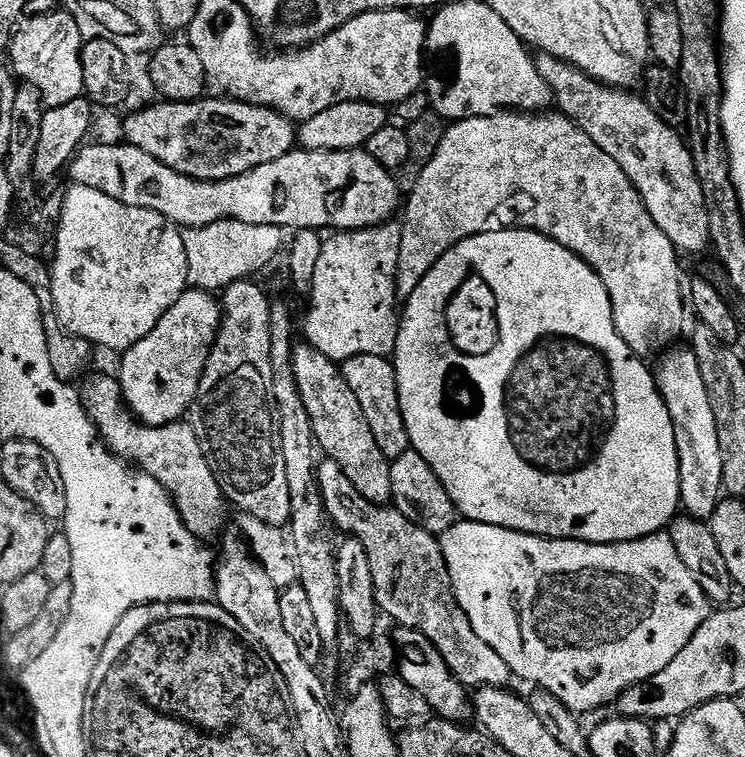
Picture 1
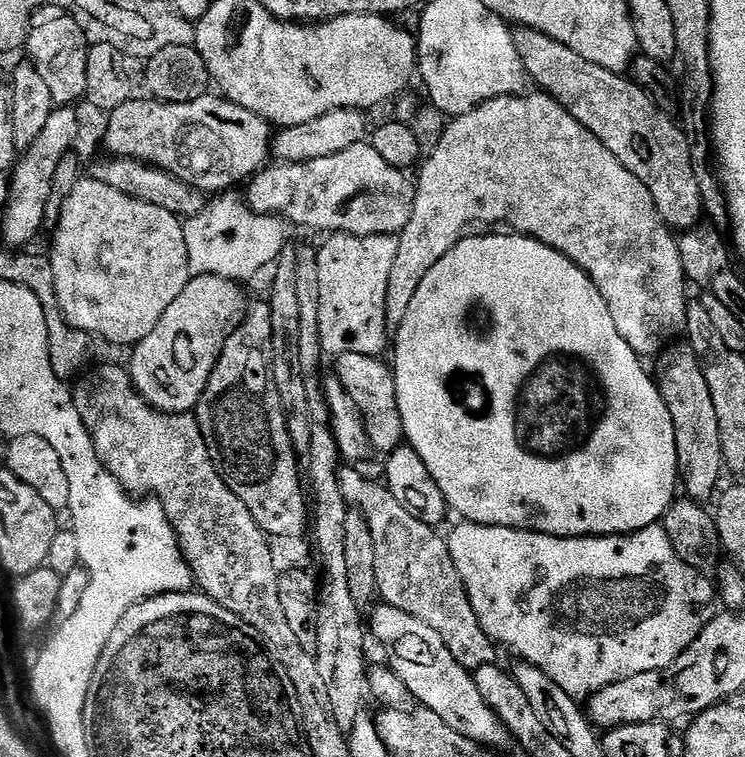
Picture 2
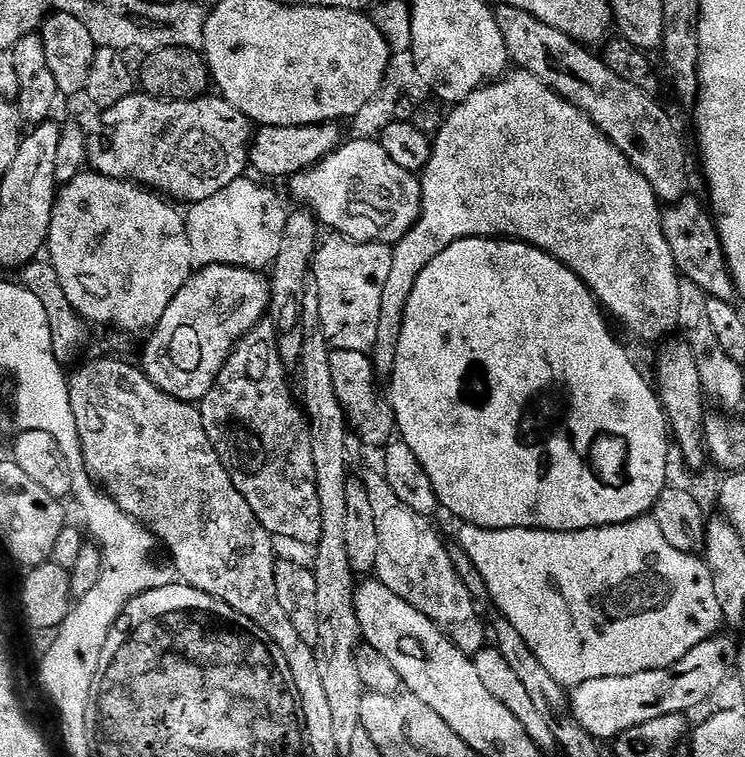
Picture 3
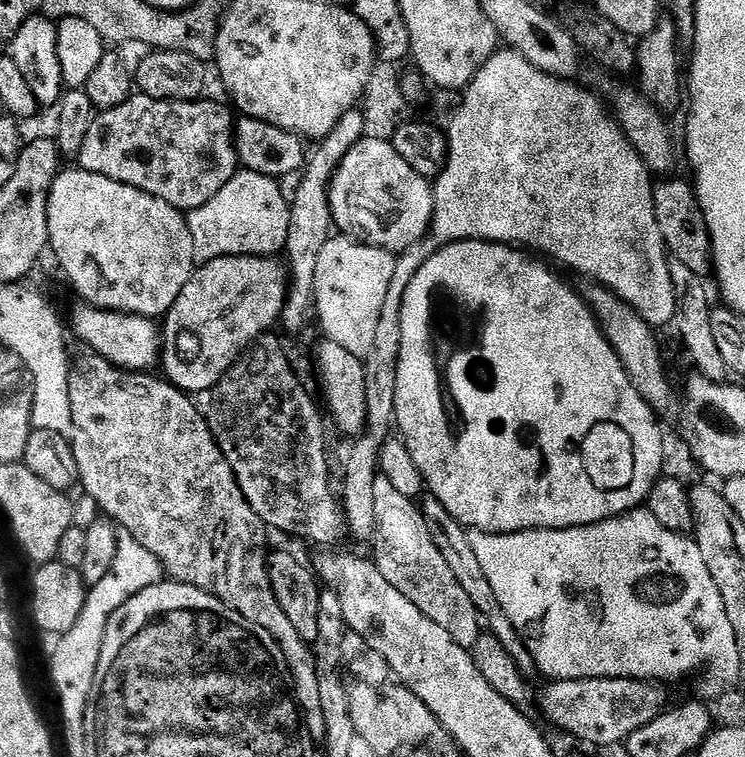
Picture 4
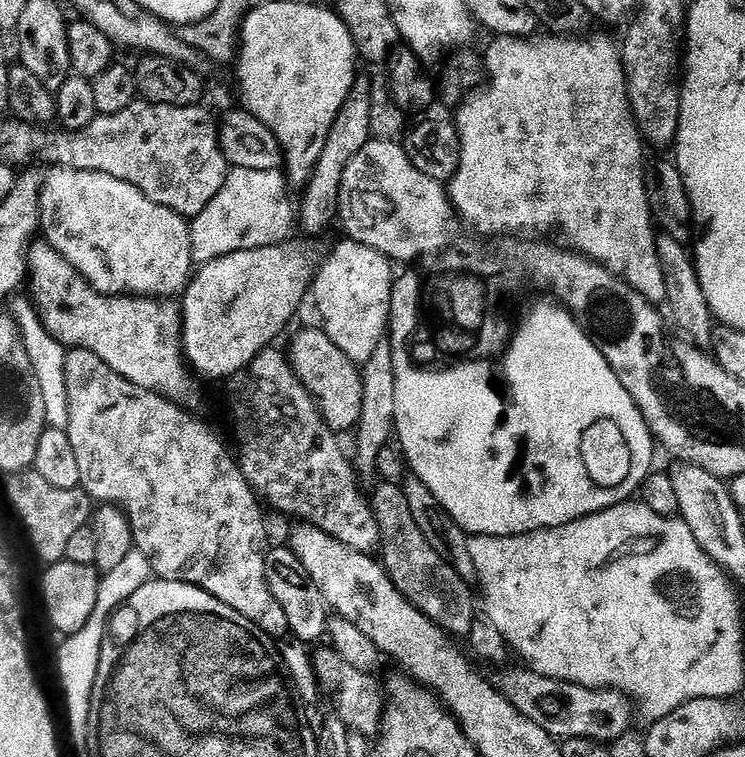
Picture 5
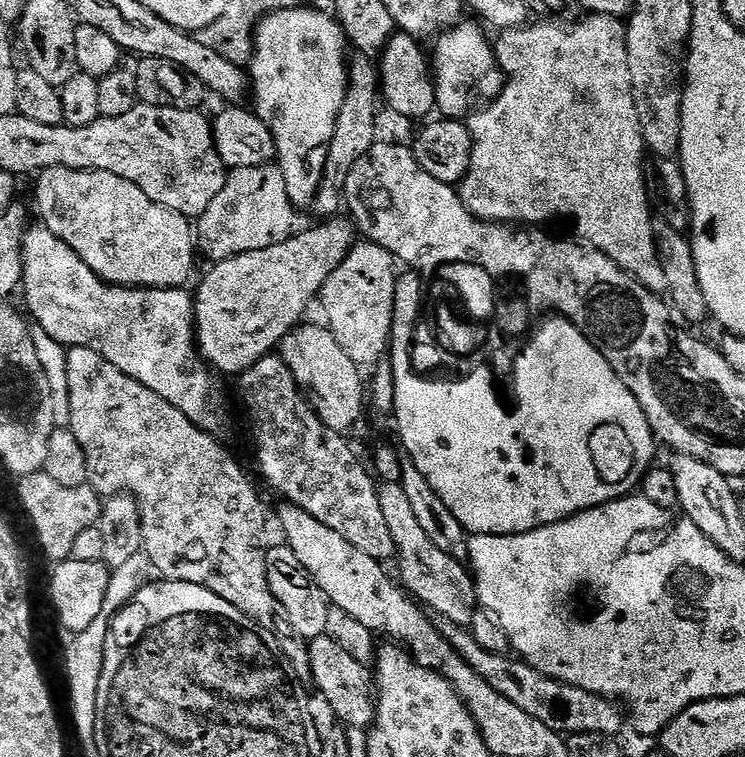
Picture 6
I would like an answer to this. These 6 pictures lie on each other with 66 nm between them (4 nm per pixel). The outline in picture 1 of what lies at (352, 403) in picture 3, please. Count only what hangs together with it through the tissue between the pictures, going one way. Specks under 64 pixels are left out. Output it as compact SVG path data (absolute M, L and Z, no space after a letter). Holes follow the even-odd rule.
M366 354L343 361L342 371L346 382L350 382L350 390L354 390L358 402L362 402L362 414L366 414L366 422L370 422L370 430L374 430L374 438L378 438L378 446L382 446L386 458L394 461L406 454L410 445L406 422L402 418L395 363L386 356Z

